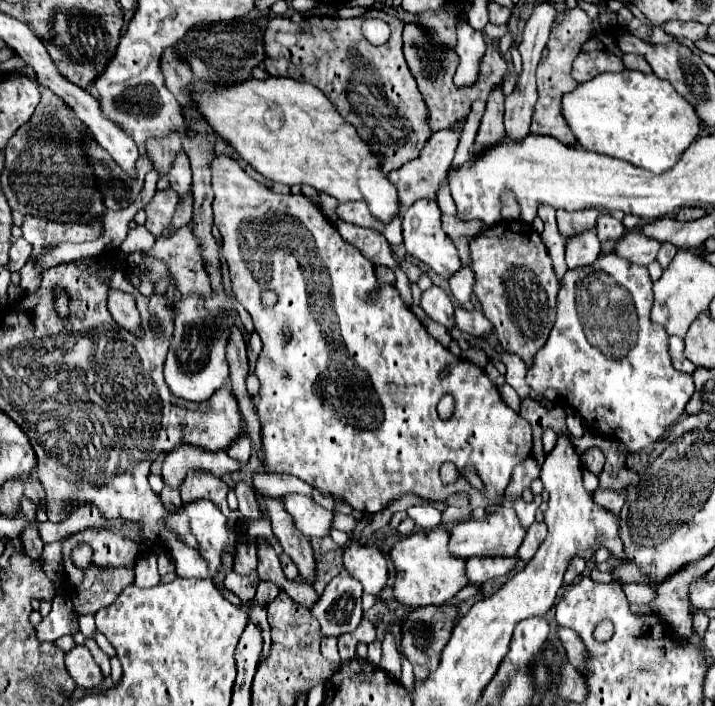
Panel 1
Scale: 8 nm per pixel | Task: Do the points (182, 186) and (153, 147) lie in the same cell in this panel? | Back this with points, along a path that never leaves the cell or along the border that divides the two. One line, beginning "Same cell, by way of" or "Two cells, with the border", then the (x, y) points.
Two cells, with the border (171, 189), (168, 174), (172, 169), (172, 164), (176, 161), (176, 156), (181, 151), (183, 151)

